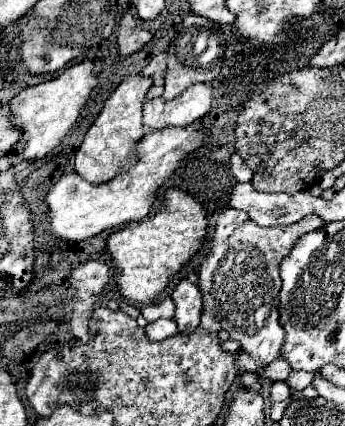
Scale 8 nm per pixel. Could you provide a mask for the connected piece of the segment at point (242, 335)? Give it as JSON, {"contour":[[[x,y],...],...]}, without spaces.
{"contour":[[[225,208],[221,210],[217,224],[215,224],[215,234],[211,238],[211,248],[209,252],[201,258],[197,266],[197,278],[199,278],[199,290],[203,298],[203,312],[211,312],[215,320],[221,324],[223,330],[229,332],[231,340],[237,340],[241,344],[241,350],[249,352],[259,366],[271,364],[275,358],[281,356],[281,346],[285,340],[285,332],[279,324],[279,290],[281,290],[281,280],[279,280],[279,262],[287,256],[287,252],[293,248],[299,236],[311,232],[311,230],[321,230],[325,228],[323,220],[319,216],[305,216],[303,220],[285,226],[285,228],[263,228],[251,222],[247,212],[243,210],[233,210]]]}

